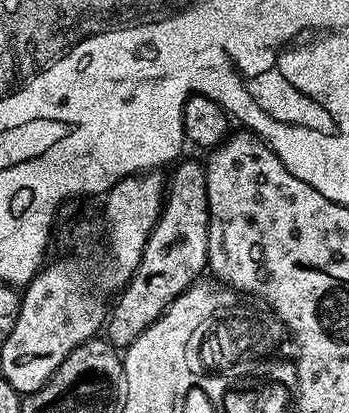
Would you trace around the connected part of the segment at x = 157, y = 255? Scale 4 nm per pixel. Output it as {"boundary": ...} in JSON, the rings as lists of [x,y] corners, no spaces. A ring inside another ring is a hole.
{"boundary":[[[180,159],[170,169],[169,179],[165,184],[163,209],[145,242],[145,250],[141,254],[141,262],[137,270],[127,280],[118,293],[119,301],[110,305],[109,315],[105,321],[105,336],[116,348],[123,350],[132,344],[161,314],[181,295],[208,271],[207,255],[209,254],[209,202],[207,201],[207,170],[202,163],[195,160]]]}

